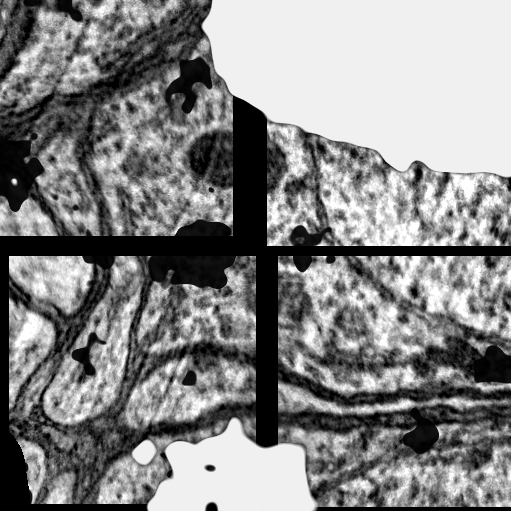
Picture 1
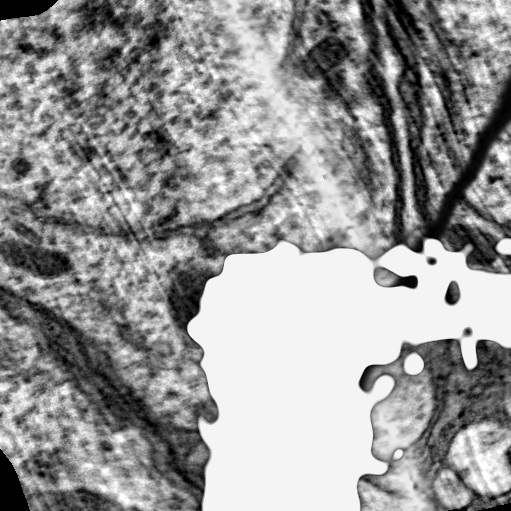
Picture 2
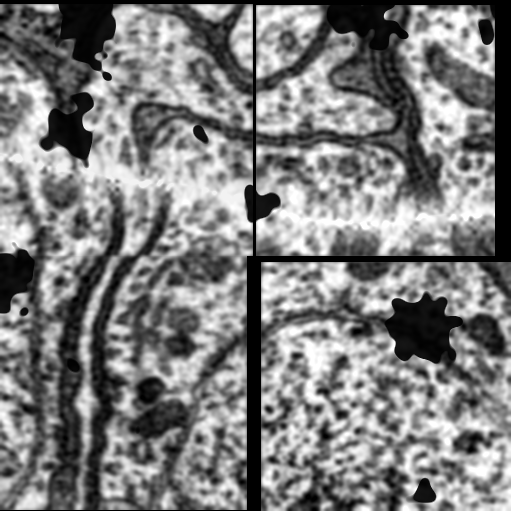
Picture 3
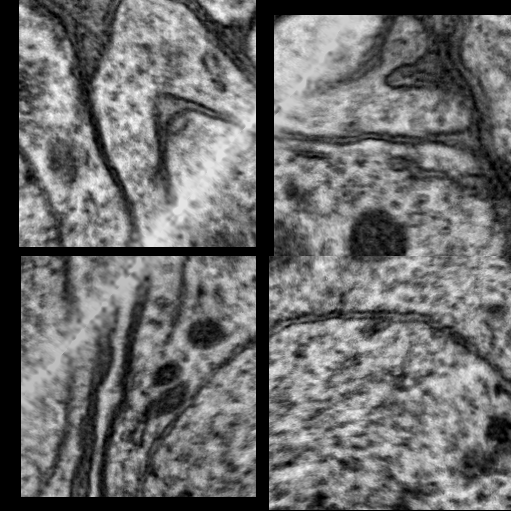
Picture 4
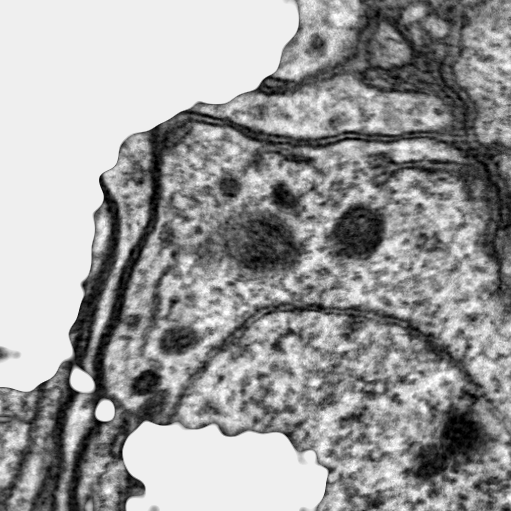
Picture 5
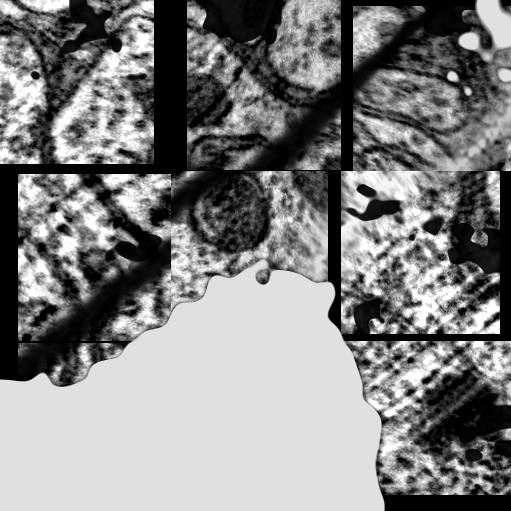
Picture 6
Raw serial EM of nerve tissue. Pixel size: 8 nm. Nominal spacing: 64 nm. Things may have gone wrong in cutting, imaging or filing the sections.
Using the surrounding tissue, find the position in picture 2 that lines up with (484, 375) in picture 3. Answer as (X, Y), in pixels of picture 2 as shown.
(26, 228)

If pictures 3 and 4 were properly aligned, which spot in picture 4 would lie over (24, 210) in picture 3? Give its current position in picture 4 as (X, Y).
(34, 192)

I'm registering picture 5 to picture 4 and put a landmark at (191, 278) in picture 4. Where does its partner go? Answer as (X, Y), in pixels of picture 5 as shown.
(164, 290)

